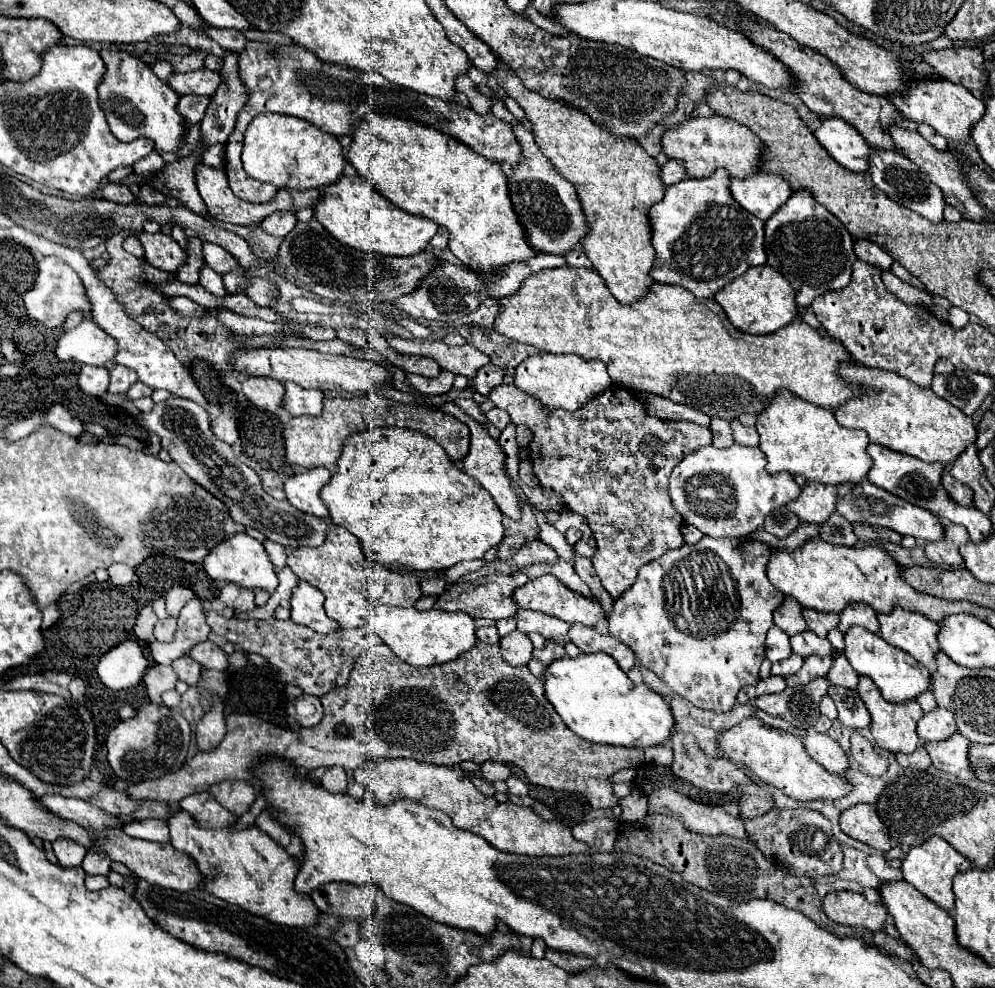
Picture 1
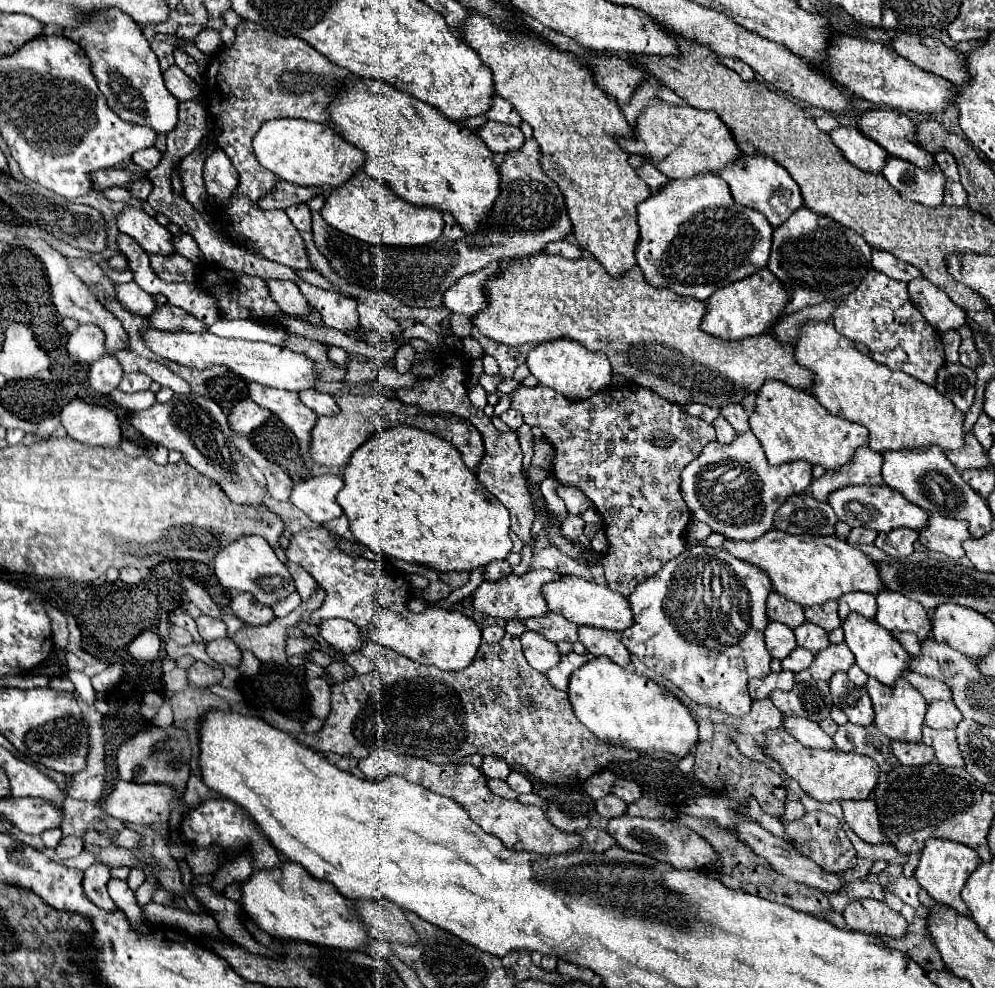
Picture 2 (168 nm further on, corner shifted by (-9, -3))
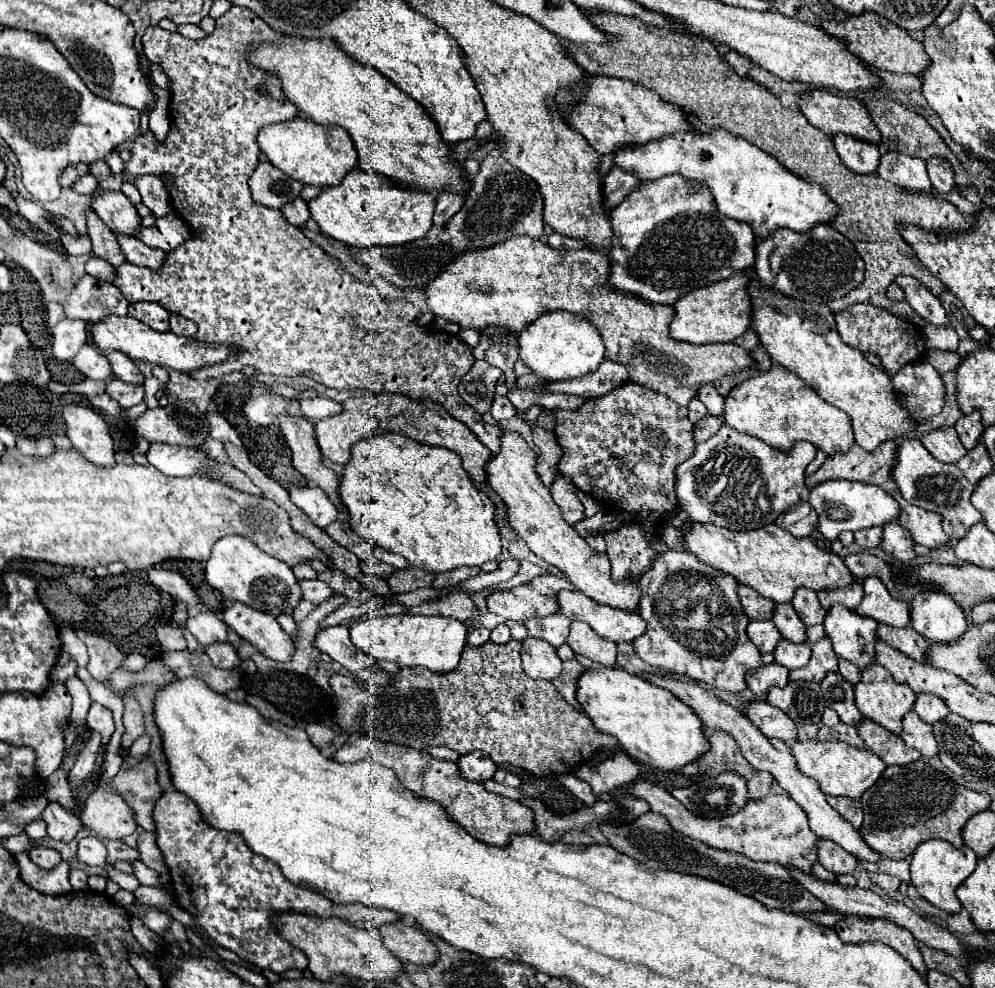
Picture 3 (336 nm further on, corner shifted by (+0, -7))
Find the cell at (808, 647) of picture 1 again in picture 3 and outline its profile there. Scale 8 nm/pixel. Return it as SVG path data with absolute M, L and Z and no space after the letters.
M776 604L772 622L782 632L782 636L790 642L808 642L806 638L806 626L794 612L792 604Z

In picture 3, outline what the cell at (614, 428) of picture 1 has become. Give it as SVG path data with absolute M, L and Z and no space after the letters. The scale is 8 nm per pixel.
M626 382L626 384L622 384L622 386L616 388L616 390L612 390L612 392L606 394L606 396L586 400L578 410L560 410L560 408L556 408L556 410L552 410L552 412L554 412L554 420L556 420L556 424L554 424L554 434L556 434L556 440L558 440L558 444L560 444L560 448L562 448L562 458L560 458L560 462L558 462L558 472L560 472L564 478L570 478L570 480L576 484L578 490L582 490L584 494L592 496L592 498L602 506L602 512L606 512L606 514L626 514L626 516L630 516L630 518L626 518L626 522L624 522L620 528L616 528L616 530L612 530L612 532L606 532L606 534L604 534L604 540L606 540L606 546L608 546L606 554L608 554L610 564L612 564L612 580L616 580L616 584L620 584L620 580L636 580L636 582L638 582L640 576L642 576L644 572L648 572L650 564L660 556L660 554L648 544L648 536L652 536L652 532L658 532L658 528L660 528L660 526L670 518L670 514L676 512L676 508L678 508L676 492L674 492L674 470L676 470L678 464L682 464L682 462L686 460L688 454L694 452L694 424L688 420L688 408L678 406L674 400L670 400L670 398L664 396L664 394L652 392L652 390L648 390L648 388L644 388L644 386L638 386L638 384L634 384L634 382Z

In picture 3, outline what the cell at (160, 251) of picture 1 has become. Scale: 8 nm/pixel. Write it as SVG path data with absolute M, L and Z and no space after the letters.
M98 192L94 196L92 208L112 232L138 238L142 218L122 192Z

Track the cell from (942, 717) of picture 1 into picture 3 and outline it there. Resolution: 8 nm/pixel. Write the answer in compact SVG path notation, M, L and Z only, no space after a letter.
M918 694L912 710L920 716L920 720L924 720L928 724L936 724L936 722L944 720L944 716L948 716L948 708L944 706L944 700L940 700L938 696L932 696L932 694Z

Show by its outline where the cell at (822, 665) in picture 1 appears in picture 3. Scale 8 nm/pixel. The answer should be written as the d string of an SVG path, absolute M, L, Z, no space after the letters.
M828 638L812 644L812 658L808 670L814 676L814 682L822 682L828 672L838 672L838 656L832 650L832 642Z

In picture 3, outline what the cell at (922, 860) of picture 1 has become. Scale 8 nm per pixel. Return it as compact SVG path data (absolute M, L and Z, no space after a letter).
M926 840L914 852L914 860L910 864L910 878L912 878L912 884L916 886L918 894L922 898L926 898L932 906L936 906L944 912L950 912L950 914L958 914L962 910L962 906L954 892L960 886L960 882L964 882L966 876L970 872L974 872L976 864L978 864L978 858L968 846L956 848L956 846L948 844L946 840Z

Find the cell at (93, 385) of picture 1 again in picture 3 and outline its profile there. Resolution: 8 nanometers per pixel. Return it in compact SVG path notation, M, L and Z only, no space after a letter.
M84 346L76 358L74 358L74 366L90 380L98 380L98 382L106 382L108 378L112 378L112 368L110 362L96 350L90 346Z

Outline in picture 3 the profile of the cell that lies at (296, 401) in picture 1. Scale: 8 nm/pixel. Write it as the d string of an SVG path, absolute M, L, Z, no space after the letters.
M316 396L312 400L300 400L300 408L302 408L302 414L312 422L318 422L322 418L336 416L336 414L342 412L338 402L334 402L330 398L324 398L324 396Z

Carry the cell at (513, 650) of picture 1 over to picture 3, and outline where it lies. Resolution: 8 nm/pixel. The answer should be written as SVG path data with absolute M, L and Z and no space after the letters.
M540 638L522 640L520 656L522 656L522 668L530 678L552 680L562 672L562 660L558 658L556 650Z

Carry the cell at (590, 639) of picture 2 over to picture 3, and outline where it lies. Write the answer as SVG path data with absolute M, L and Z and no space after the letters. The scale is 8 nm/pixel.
M572 622L568 640L570 648L576 654L588 656L592 662L602 664L606 668L616 666L616 644L598 636L588 624L584 622Z

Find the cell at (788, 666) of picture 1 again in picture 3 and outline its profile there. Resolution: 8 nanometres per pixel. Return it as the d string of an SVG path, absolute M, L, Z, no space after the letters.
M782 640L774 650L774 658L780 666L786 666L788 670L804 668L810 660L810 646L808 644L792 644L788 640Z

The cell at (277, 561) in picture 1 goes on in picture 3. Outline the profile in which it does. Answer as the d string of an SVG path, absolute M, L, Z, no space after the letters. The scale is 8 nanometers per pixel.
M300 580L300 590L302 590L302 600L310 600L314 604L320 604L328 596L332 596L332 588L320 580Z

